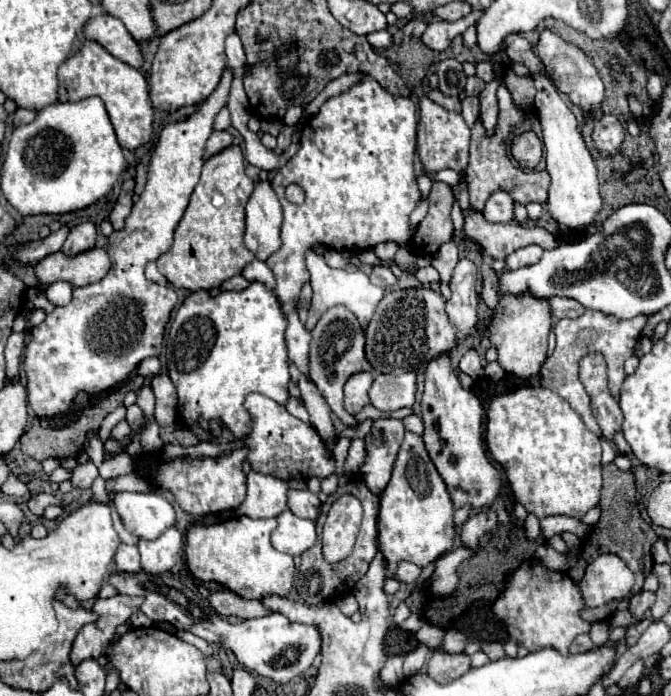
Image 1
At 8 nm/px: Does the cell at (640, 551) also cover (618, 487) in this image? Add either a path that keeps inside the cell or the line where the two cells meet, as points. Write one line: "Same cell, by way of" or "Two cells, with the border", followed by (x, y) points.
Same cell, by way of (618, 519)

